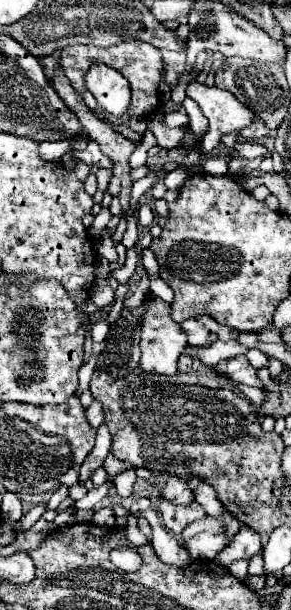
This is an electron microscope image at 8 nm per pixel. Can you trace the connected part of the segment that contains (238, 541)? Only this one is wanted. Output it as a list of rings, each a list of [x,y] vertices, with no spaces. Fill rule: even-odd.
[[[241,525],[239,533],[233,537],[233,543],[227,545],[217,555],[217,561],[219,563],[233,563],[237,559],[251,559],[259,549],[261,549],[261,541],[259,541],[257,531],[253,531],[251,527]]]

